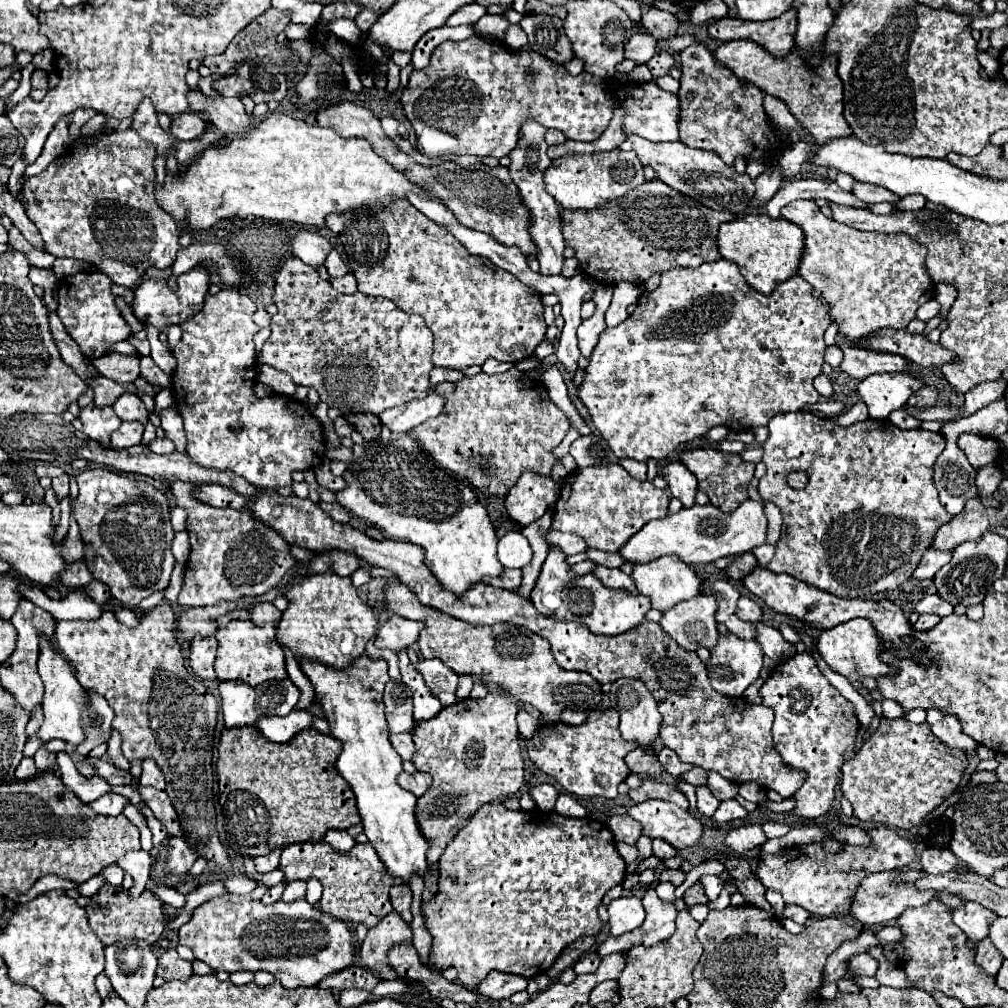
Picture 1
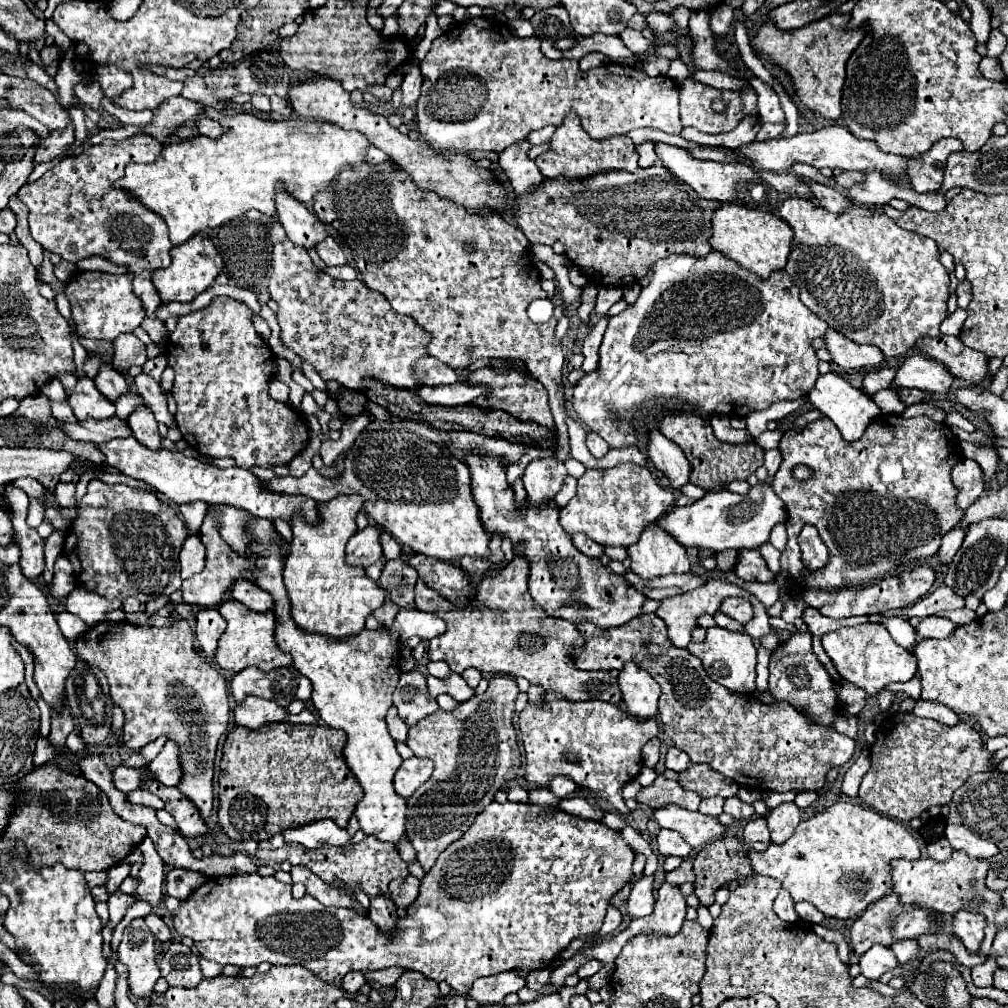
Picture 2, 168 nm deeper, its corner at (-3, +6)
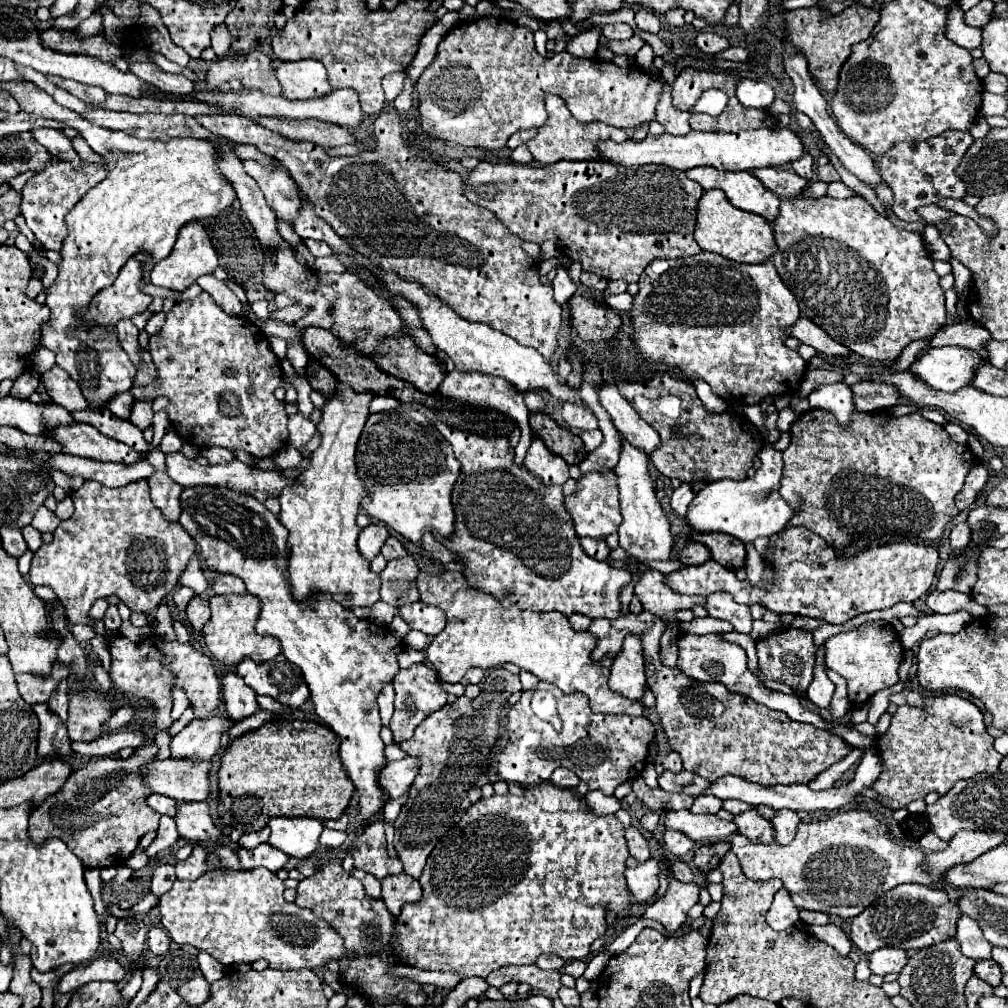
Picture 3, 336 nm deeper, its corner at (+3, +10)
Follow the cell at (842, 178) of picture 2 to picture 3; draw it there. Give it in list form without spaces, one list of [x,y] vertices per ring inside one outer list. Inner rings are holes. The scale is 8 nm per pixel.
[[[828,163],[828,165],[824,165],[824,167],[818,167],[818,169],[816,169],[816,177],[818,177],[818,181],[824,181],[824,183],[840,181],[840,175],[836,173],[836,169],[834,169],[832,163]]]

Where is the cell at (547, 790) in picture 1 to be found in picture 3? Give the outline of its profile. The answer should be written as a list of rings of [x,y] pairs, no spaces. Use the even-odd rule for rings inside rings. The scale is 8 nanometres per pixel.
[[[558,767],[558,769],[552,773],[550,781],[552,781],[554,785],[566,787],[566,789],[574,789],[574,787],[580,783],[578,775],[576,775],[574,771],[570,771],[570,769],[564,769],[564,767]]]

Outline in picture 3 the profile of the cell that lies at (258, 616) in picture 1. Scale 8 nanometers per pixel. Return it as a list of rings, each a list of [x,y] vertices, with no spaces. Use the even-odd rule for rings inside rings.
[[[218,575],[214,585],[212,585],[214,593],[218,595],[228,595],[228,593],[246,593],[246,587],[244,587],[244,581],[240,581],[238,577],[232,577],[232,575]]]

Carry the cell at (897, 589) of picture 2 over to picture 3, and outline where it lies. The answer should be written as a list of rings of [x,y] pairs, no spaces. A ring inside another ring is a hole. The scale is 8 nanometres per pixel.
[[[788,527],[772,535],[762,555],[764,575],[760,585],[740,581],[732,569],[716,561],[704,565],[684,565],[664,577],[664,583],[680,595],[704,595],[726,591],[742,605],[762,605],[774,613],[792,613],[824,619],[828,623],[846,623],[848,619],[874,609],[886,609],[900,601],[914,603],[926,595],[936,577],[938,551],[924,543],[874,545],[848,561],[842,559],[820,535],[806,527]]]

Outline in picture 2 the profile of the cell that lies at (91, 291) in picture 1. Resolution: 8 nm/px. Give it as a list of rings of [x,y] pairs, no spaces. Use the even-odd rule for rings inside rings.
[[[76,271],[66,283],[66,299],[72,307],[72,319],[78,329],[78,337],[84,339],[108,339],[114,341],[122,333],[132,333],[146,317],[142,303],[132,293],[132,277],[110,275],[102,271]]]

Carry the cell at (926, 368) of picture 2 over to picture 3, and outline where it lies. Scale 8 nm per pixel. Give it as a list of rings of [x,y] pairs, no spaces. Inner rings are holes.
[[[938,347],[924,351],[910,371],[934,389],[958,391],[972,383],[976,369],[984,363],[986,359],[976,351],[964,347]]]

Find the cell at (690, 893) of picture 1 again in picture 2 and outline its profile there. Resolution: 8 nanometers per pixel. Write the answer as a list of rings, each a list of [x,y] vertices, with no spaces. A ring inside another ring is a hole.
[[[722,837],[698,851],[694,859],[694,895],[702,905],[714,903],[714,893],[728,881],[754,876],[744,845],[734,837]]]

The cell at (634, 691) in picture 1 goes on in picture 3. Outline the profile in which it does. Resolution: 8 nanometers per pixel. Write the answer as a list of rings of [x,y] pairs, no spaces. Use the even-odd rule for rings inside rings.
[[[630,633],[624,639],[622,651],[614,657],[610,667],[608,685],[612,691],[638,701],[644,695],[646,675],[644,675],[644,657],[642,657],[642,641],[638,635]]]

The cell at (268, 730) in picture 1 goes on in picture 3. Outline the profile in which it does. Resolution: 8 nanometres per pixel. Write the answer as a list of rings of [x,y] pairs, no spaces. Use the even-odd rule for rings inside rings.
[[[234,669],[222,671],[220,687],[222,687],[226,711],[232,715],[234,721],[250,717],[252,713],[256,713],[260,709],[260,705],[256,701],[256,693],[252,689],[248,689],[248,685],[244,685],[244,679],[240,679]]]

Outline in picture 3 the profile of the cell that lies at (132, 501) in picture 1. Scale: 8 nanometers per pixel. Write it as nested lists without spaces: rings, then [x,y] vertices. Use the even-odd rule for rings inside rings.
[[[84,481],[84,485],[72,493],[72,501],[76,507],[72,519],[62,521],[54,531],[54,541],[44,543],[38,549],[32,559],[28,581],[32,585],[50,587],[64,603],[70,623],[88,623],[93,626],[96,634],[105,635],[103,620],[94,621],[88,617],[88,609],[92,607],[92,603],[96,599],[116,595],[132,611],[154,611],[176,589],[180,573],[196,553],[196,541],[182,529],[180,523],[168,523],[164,521],[164,517],[160,517],[160,511],[156,511],[152,505],[150,487],[146,481],[116,489],[110,489],[98,481]]]

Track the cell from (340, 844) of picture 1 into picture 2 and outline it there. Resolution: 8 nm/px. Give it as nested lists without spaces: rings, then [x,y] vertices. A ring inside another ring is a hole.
[[[322,819],[318,823],[308,823],[304,827],[288,829],[282,833],[286,843],[300,843],[306,849],[316,849],[322,845],[336,845],[336,847],[346,847],[352,837],[346,829],[340,829],[332,819]]]

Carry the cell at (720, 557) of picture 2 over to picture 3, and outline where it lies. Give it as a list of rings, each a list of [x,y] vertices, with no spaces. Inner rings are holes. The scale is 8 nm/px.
[[[694,541],[688,543],[678,555],[678,561],[684,563],[684,565],[702,565],[708,559],[710,559],[708,549],[704,545],[700,545],[700,543],[694,543]]]

